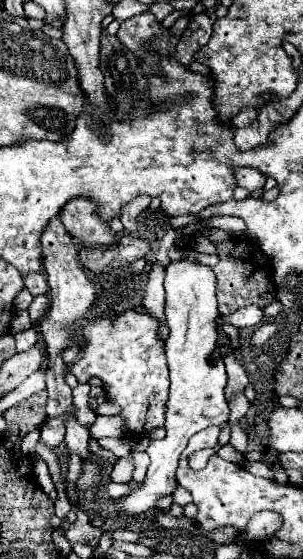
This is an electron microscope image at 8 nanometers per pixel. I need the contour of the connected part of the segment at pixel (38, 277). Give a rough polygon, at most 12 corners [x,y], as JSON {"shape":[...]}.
{"shape":[[40,272],[24,276],[32,296],[44,294],[48,286]]}

